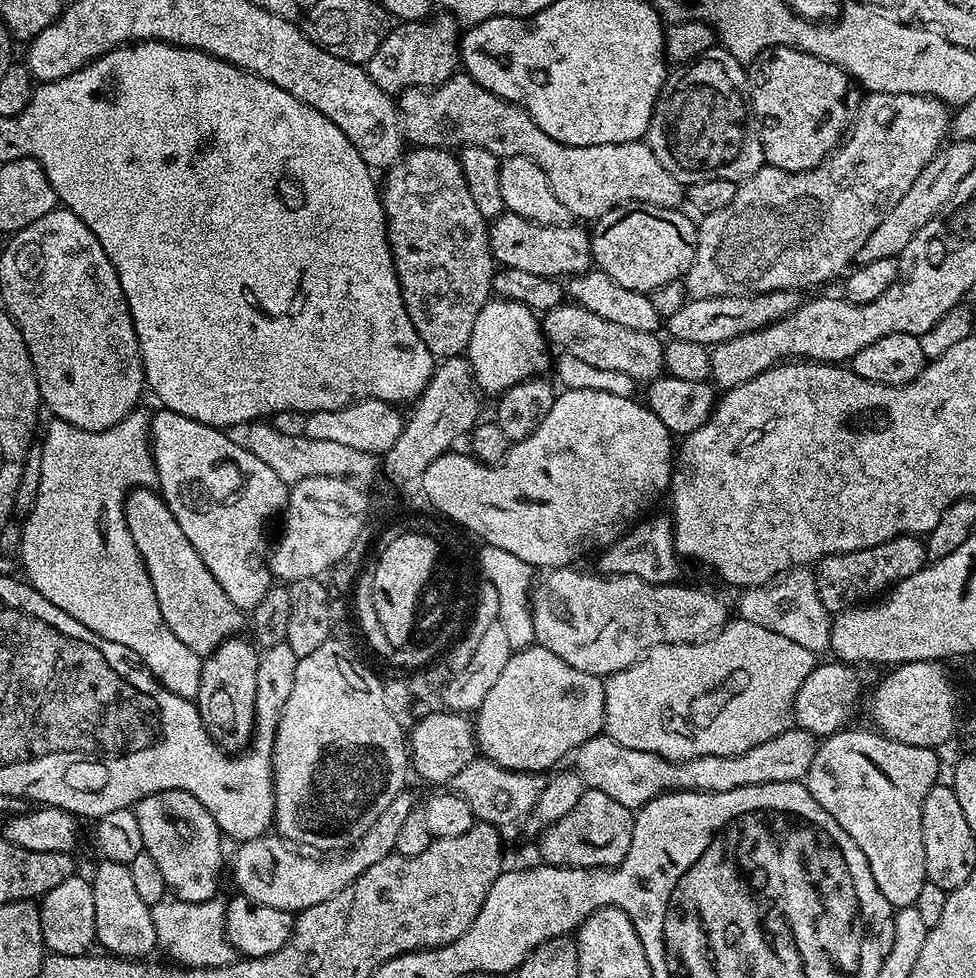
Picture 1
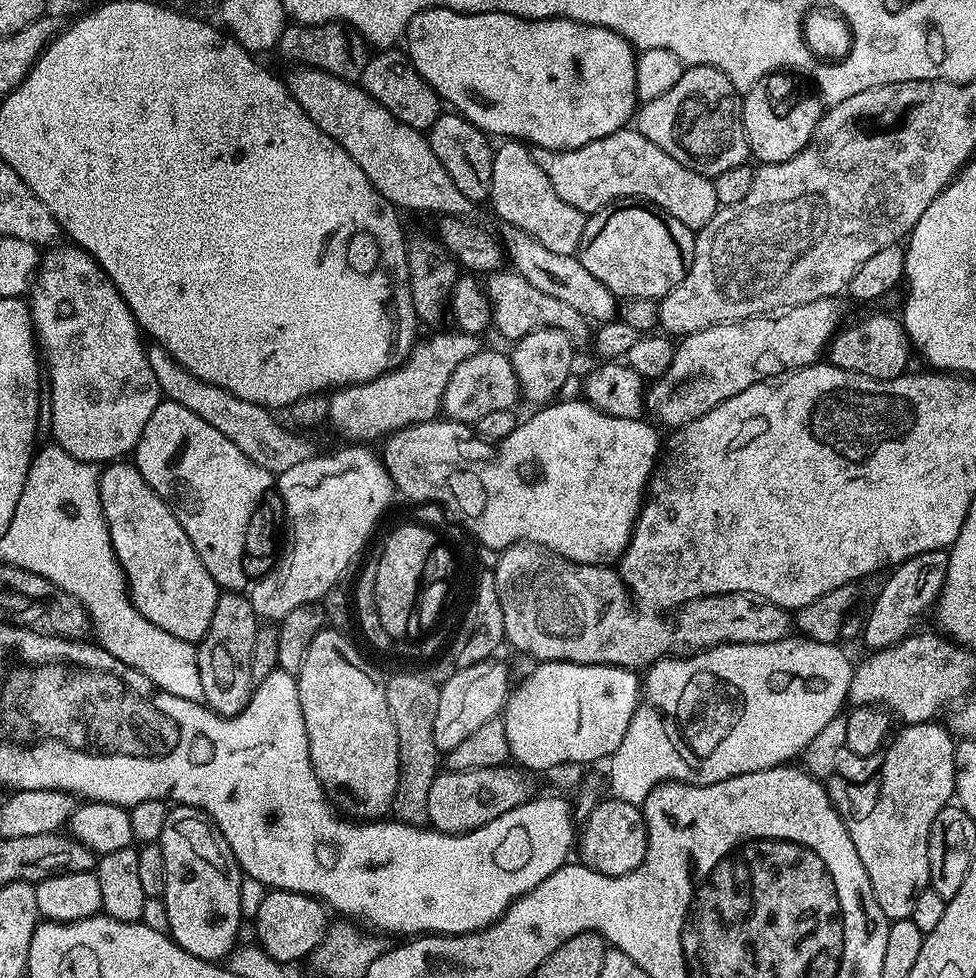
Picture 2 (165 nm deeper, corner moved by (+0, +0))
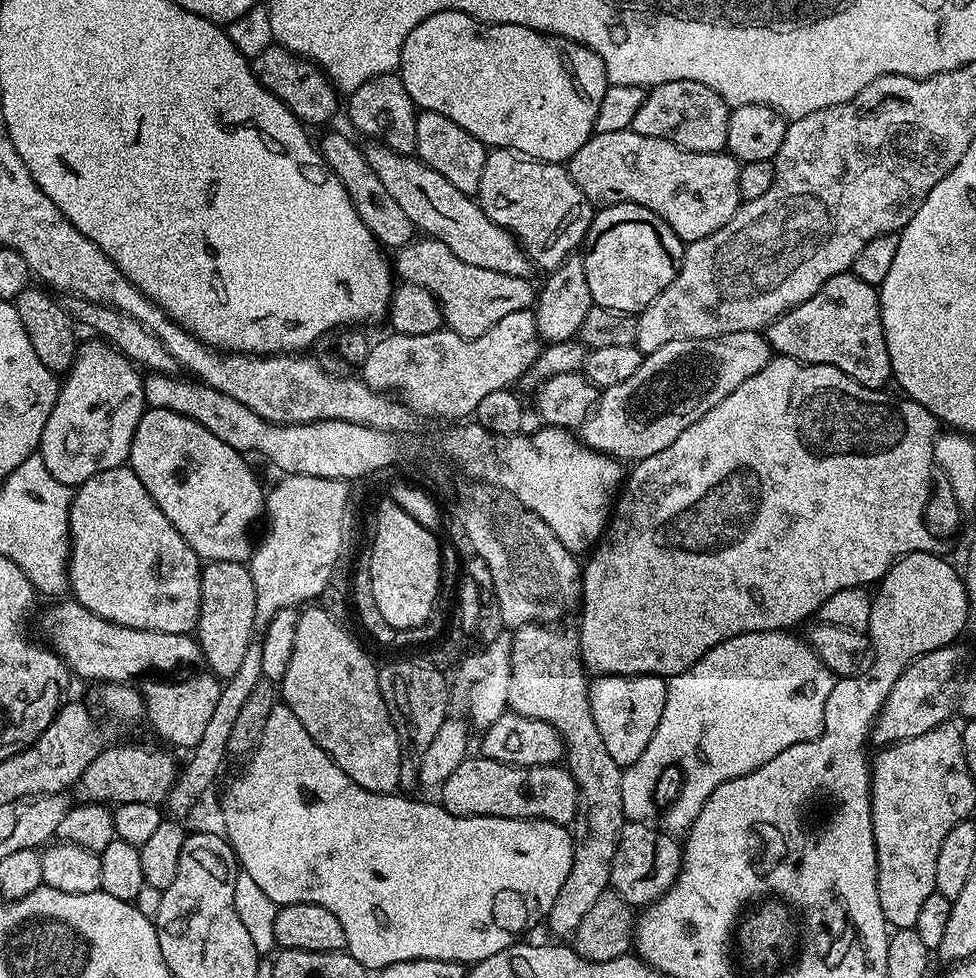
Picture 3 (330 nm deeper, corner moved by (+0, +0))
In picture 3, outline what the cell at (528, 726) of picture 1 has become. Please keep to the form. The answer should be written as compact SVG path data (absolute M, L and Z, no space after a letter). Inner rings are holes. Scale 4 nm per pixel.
M596 676L588 685L588 698L592 702L592 721L602 734L602 743L610 750L610 758L620 769L629 768L642 750L654 738L662 710L666 707L668 680L662 676Z

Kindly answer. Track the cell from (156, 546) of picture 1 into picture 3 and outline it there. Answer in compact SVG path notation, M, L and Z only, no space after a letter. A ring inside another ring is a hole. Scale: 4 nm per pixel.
M131 466L102 470L98 474L94 474L94 478L86 478L86 482L82 482L73 491L72 505L68 515L68 534L70 537L68 588L70 589L71 599L77 600L79 604L84 604L86 610L90 610L110 622L130 626L138 630L166 630L166 634L182 634L183 632L191 633L195 629L200 613L200 570L202 561L200 557L194 554L194 550L190 550L190 546L184 541L182 534L178 534L178 530L174 530L170 518L166 518L166 514L162 514L162 510L158 510L154 498L150 498L146 486L142 486L138 474L134 474Z

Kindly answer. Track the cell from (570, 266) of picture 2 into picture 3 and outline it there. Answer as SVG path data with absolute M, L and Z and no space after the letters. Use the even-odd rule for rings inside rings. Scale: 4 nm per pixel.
M372 142L369 145L369 148L366 148L366 155L372 172L378 174L378 182L382 182L382 186L386 186L386 190L393 196L394 202L398 202L398 206L402 206L402 214L406 214L406 218L410 218L412 225L425 237L450 246L450 250L454 254L458 254L458 258L462 258L462 262L467 262L469 266L482 266L482 270L498 270L498 274L525 278L533 275L531 272L534 272L534 265L529 260L527 253L524 252L520 241L505 228L498 226L498 222L486 218L486 214L473 197L458 190L458 186L450 186L450 182L446 182L446 178L442 178L442 174L438 174L438 170L430 170L430 166L426 166L415 155L399 156L379 142Z

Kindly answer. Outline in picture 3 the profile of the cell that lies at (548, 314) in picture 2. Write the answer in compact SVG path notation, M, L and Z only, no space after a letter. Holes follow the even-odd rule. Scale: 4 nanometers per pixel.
M413 239L411 244L399 249L395 256L395 275L405 284L417 284L430 290L444 312L445 325L467 340L486 334L486 330L490 330L494 322L502 322L506 314L527 312L533 307L534 284L532 288L531 279L498 274L498 270L482 270L482 266L469 266L450 250L450 246L437 240Z

